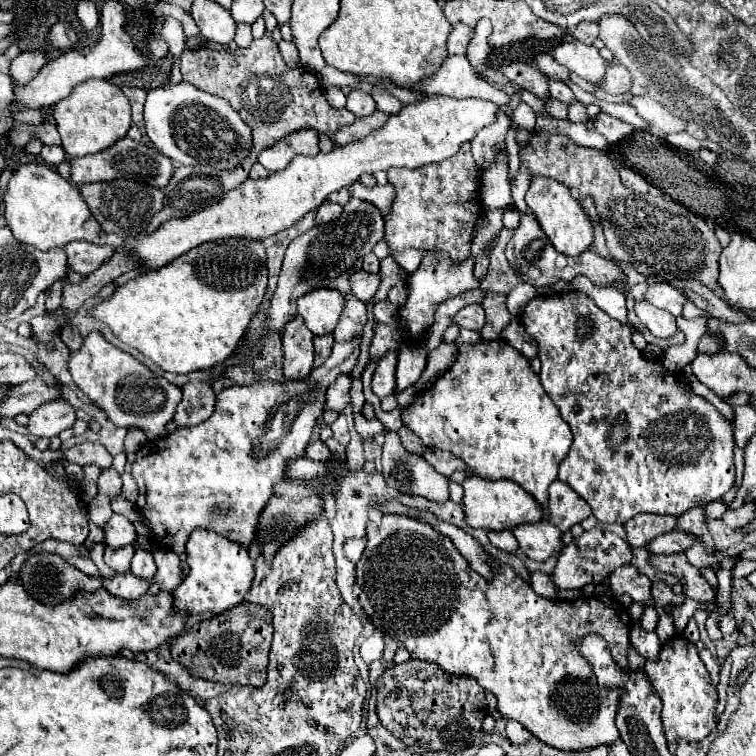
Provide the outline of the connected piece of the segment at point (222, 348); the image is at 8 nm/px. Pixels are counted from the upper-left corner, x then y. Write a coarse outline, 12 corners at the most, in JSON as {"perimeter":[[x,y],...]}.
{"perimeter":[[222,239],[116,287],[88,315],[168,373],[238,349],[268,281]]}

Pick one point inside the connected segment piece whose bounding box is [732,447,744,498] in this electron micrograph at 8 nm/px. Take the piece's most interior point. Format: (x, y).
(739, 455)

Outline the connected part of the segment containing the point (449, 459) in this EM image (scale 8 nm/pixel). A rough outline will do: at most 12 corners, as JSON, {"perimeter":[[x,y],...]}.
{"perimeter":[[426,449],[424,458],[450,477],[455,470],[471,473],[460,458],[447,451]]}

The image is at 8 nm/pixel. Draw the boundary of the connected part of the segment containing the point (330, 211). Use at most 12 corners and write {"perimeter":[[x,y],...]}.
{"perimeter":[[326,201],[318,207],[316,225],[336,219],[342,213],[340,205]]}

